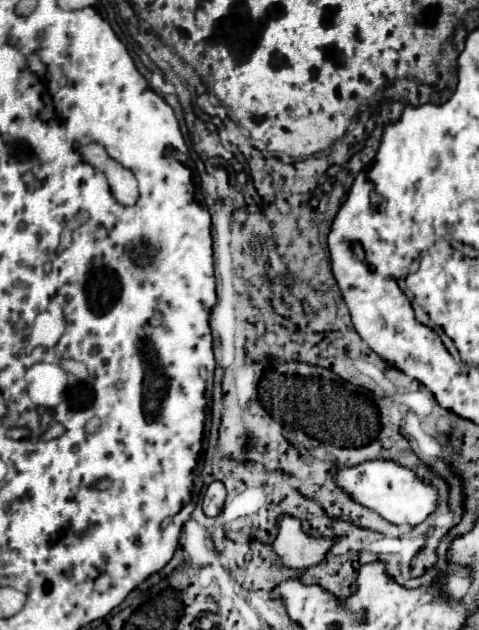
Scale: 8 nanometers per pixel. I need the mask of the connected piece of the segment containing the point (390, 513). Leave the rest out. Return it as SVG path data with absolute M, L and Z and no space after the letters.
M365 460L363 464L355 466L335 466L333 480L353 502L377 512L397 526L417 526L427 520L439 506L437 486L423 482L413 470L393 460Z

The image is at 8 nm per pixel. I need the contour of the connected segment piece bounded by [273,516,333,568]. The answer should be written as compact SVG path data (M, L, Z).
M285 516L281 520L279 534L273 542L273 548L283 560L283 564L291 568L305 568L305 566L321 562L329 546L333 546L333 540L309 538L307 534L303 534L299 520L291 516Z

